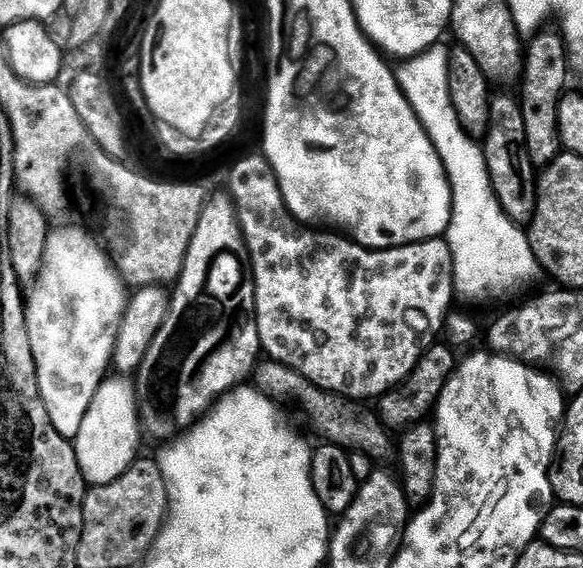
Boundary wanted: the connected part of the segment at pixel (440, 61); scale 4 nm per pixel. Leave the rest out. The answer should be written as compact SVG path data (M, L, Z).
M438 44L430 50L424 50L413 58L404 59L396 67L395 73L405 99L417 113L417 119L429 133L429 138L441 157L445 175L449 177L449 186L453 189L453 211L447 231L447 241L453 257L453 289L458 303L466 302L469 306L497 306L500 302L509 302L529 290L540 278L543 271L535 252L529 243L529 235L518 223L503 212L499 200L495 196L495 188L491 184L491 176L487 168L484 149L475 143L474 135L463 128L459 116L455 112L455 104L451 104L451 84L449 83L448 49Z

